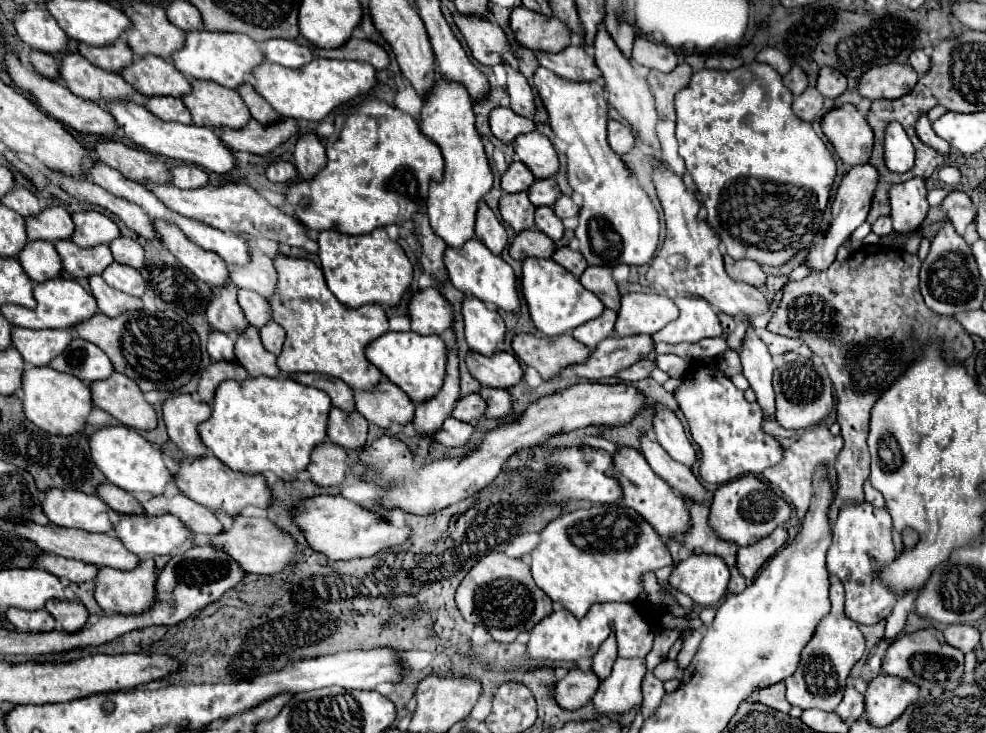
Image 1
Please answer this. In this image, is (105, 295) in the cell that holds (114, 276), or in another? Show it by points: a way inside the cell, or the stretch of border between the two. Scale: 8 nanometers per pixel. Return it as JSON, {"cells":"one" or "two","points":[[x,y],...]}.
{"cells":"two","points":[[101,275],[111,288],[131,296],[141,297]]}

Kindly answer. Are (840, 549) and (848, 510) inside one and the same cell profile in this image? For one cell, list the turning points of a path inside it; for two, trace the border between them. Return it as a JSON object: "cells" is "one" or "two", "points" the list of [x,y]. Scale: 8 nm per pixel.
{"cells":"one","points":[[844,530]]}

